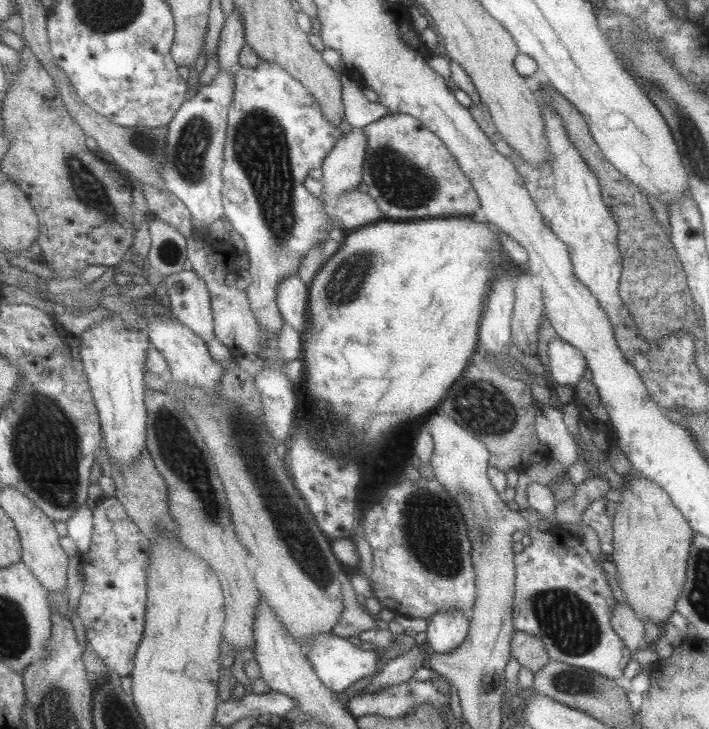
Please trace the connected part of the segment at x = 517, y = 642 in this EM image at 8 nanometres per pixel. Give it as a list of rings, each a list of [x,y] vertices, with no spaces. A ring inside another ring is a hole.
[[[516,631],[513,635],[511,657],[520,663],[520,667],[532,671],[533,674],[551,662],[550,656],[544,648],[544,642],[524,631]]]

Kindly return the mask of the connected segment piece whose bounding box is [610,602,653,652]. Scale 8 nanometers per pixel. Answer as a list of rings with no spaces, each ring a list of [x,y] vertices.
[[[624,602],[616,603],[611,610],[610,622],[615,634],[618,634],[630,652],[653,647],[646,643],[645,624],[630,605]]]

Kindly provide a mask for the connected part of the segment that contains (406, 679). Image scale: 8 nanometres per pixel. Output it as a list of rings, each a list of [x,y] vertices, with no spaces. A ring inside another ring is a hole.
[[[427,644],[415,646],[401,656],[390,660],[362,692],[372,693],[384,690],[388,686],[398,687],[412,684],[414,673],[419,667],[426,664],[426,659],[432,653]]]

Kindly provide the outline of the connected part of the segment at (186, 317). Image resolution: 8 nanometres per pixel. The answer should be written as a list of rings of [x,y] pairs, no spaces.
[[[193,270],[165,275],[170,314],[207,342],[215,338],[208,287]]]

